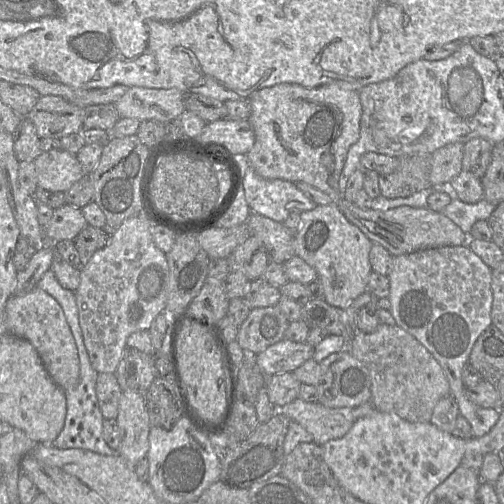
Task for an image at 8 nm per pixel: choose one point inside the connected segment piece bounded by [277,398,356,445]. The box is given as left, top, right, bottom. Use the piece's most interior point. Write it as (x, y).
(324, 424)

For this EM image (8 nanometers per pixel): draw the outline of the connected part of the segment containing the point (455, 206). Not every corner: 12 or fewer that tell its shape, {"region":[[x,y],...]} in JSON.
{"region":[[456,197],[441,213],[469,239],[478,220],[488,220],[496,206],[484,198],[469,204]]}

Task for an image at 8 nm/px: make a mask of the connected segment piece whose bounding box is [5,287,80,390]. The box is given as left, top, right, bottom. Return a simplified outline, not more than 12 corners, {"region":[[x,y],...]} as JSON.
{"region":[[33,288],[5,305],[8,333],[29,341],[55,384],[79,382],[60,304]]}

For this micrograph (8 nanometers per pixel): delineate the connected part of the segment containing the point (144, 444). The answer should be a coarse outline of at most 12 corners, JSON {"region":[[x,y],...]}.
{"region":[[122,391],[118,454],[147,456],[151,424],[145,394]]}

